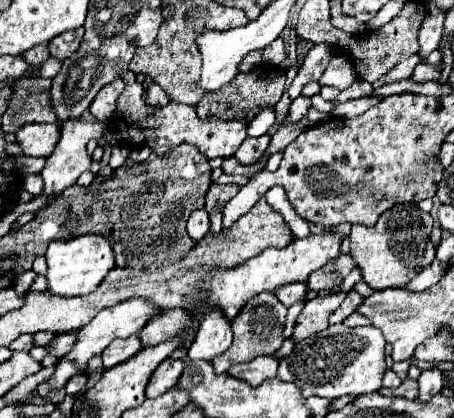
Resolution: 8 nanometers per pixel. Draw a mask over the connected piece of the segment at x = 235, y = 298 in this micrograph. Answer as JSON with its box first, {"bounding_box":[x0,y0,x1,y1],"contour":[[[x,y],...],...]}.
{"bounding_box":[185,232,341,322],"contour":[[[331,232],[311,234],[309,238],[293,240],[287,248],[281,248],[281,250],[267,248],[259,256],[255,256],[243,264],[237,264],[233,268],[223,268],[223,270],[211,268],[211,272],[207,272],[205,278],[199,282],[199,292],[205,294],[205,300],[201,300],[201,304],[191,302],[185,308],[185,312],[189,312],[193,320],[201,322],[205,312],[215,308],[215,310],[221,310],[229,322],[233,322],[237,318],[237,314],[241,312],[241,308],[247,304],[247,300],[255,298],[257,294],[261,294],[261,292],[275,294],[279,288],[283,288],[287,284],[307,282],[311,272],[319,270],[325,262],[339,256],[339,246],[341,246],[341,236],[337,236],[337,234],[331,234]]]}

